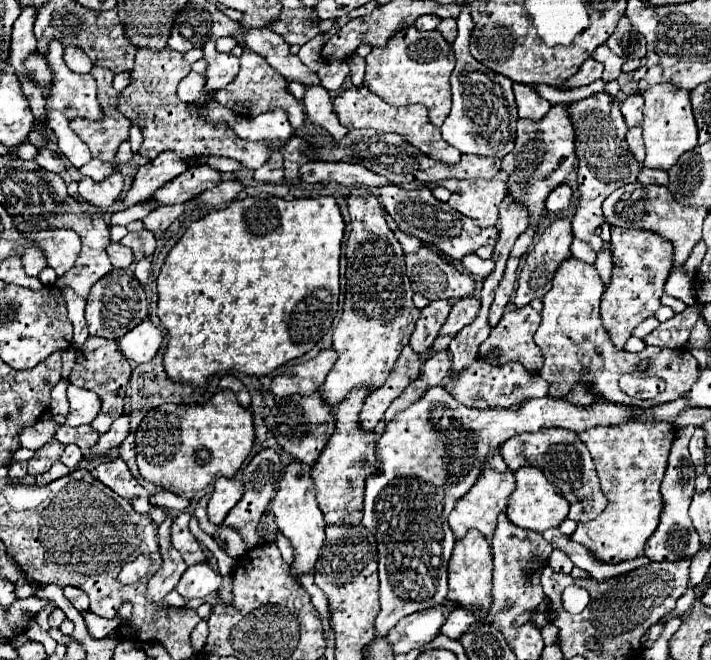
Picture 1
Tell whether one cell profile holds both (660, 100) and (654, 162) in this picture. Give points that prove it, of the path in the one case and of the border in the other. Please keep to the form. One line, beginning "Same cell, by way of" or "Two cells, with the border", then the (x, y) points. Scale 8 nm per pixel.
Same cell, by way of (660, 131)

